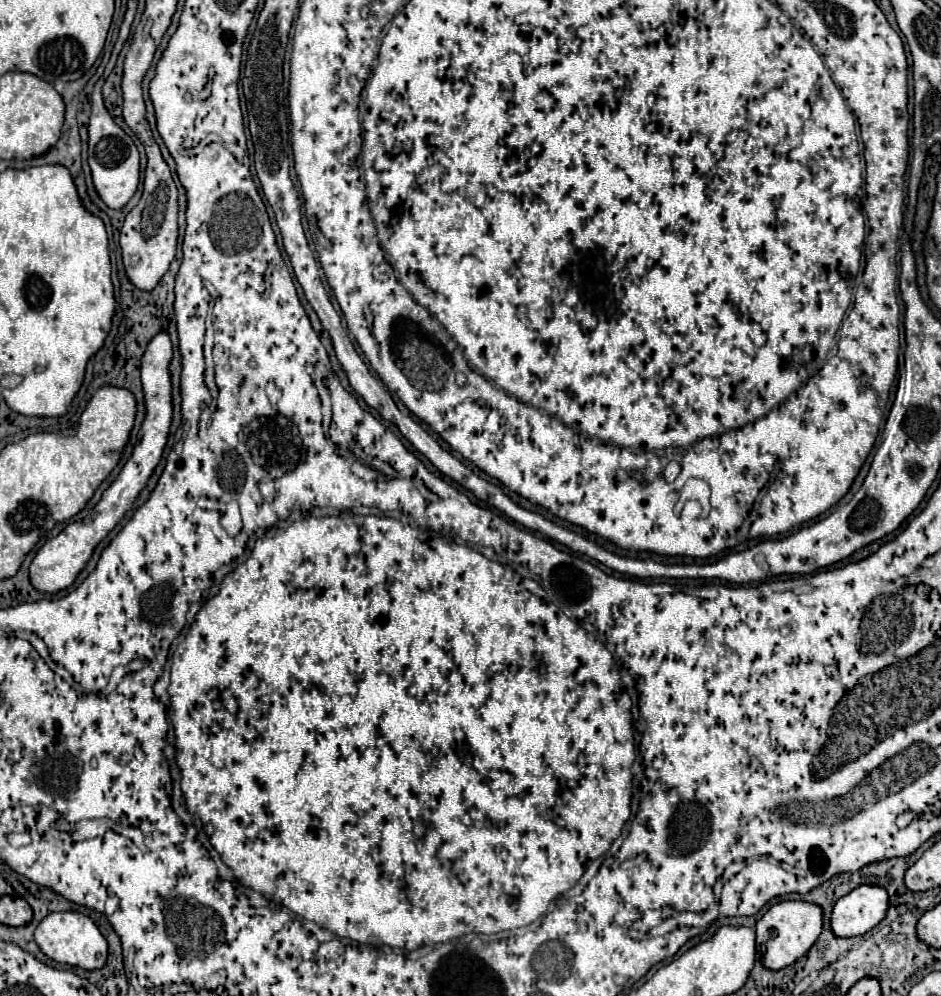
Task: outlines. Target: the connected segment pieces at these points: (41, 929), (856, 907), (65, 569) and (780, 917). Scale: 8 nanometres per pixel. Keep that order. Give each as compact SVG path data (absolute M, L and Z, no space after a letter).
M79 911L47 915L35 931L35 941L41 947L41 951L51 959L59 963L67 963L71 967L81 967L81 969L101 969L109 955L107 939L101 935L95 921Z
M861 885L835 903L831 929L837 937L863 935L885 917L887 909L889 895L883 887Z
M159 331L151 339L151 343L147 345L145 355L141 359L141 383L143 383L145 407L147 407L147 415L145 415L145 421L141 425L141 439L135 445L133 455L129 457L129 461L119 471L117 479L105 489L101 501L93 507L91 517L87 517L83 521L69 523L55 539L45 541L45 545L37 551L37 555L35 555L35 559L33 559L31 567L29 567L29 577L31 577L31 583L33 583L33 587L37 591L57 593L57 591L67 589L69 585L73 585L73 581L77 579L79 571L91 559L95 547L109 535L109 531L133 507L137 495L147 485L151 473L159 465L163 449L167 445L169 427L171 427L171 421L173 421L173 395L171 395L173 387L171 387L171 373L169 373L171 359L173 359L173 345L171 345L169 333L167 331Z
M779 901L775 903L755 925L757 931L757 945L761 951L761 961L767 969L783 969L791 963L795 963L799 957L809 951L809 947L817 941L819 933L823 929L823 911L817 907L817 903L809 901Z

